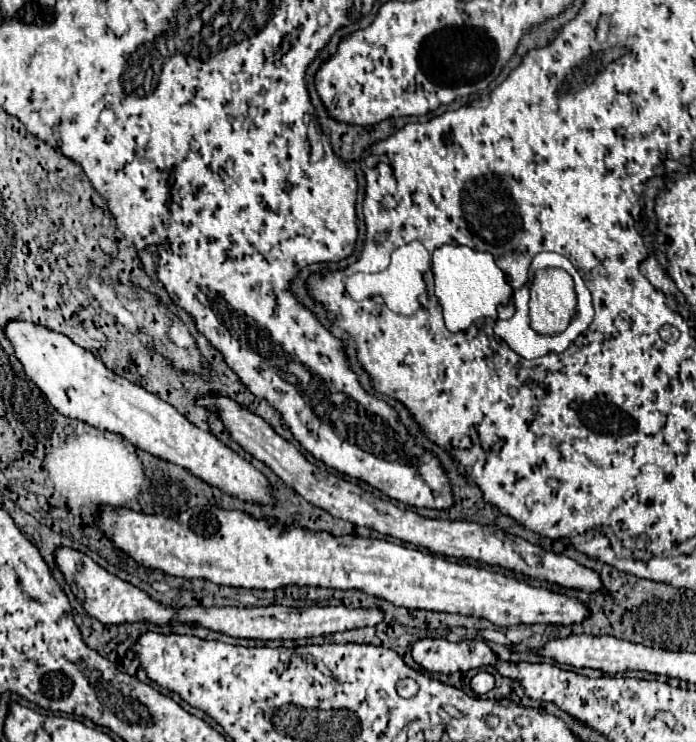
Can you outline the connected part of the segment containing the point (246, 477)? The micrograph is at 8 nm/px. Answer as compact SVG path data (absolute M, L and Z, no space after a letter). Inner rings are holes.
M20 319L8 321L4 325L4 333L12 343L14 355L22 363L26 375L62 415L80 419L96 429L118 433L136 447L180 467L186 467L202 481L220 487L222 491L244 501L274 503L266 477L246 459L222 445L212 433L206 433L194 423L186 421L186 417L182 417L160 397L110 371L98 357L72 343L72 339L68 339L66 335Z

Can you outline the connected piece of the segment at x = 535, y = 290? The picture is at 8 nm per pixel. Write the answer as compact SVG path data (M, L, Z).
M544 269L537 272L529 284L530 319L536 331L558 333L566 329L576 305L572 279L562 269Z

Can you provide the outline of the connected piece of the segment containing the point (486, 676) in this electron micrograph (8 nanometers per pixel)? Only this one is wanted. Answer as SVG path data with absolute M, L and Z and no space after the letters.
M478 671L470 685L472 685L474 693L486 693L486 691L490 691L494 687L494 677L488 671Z

